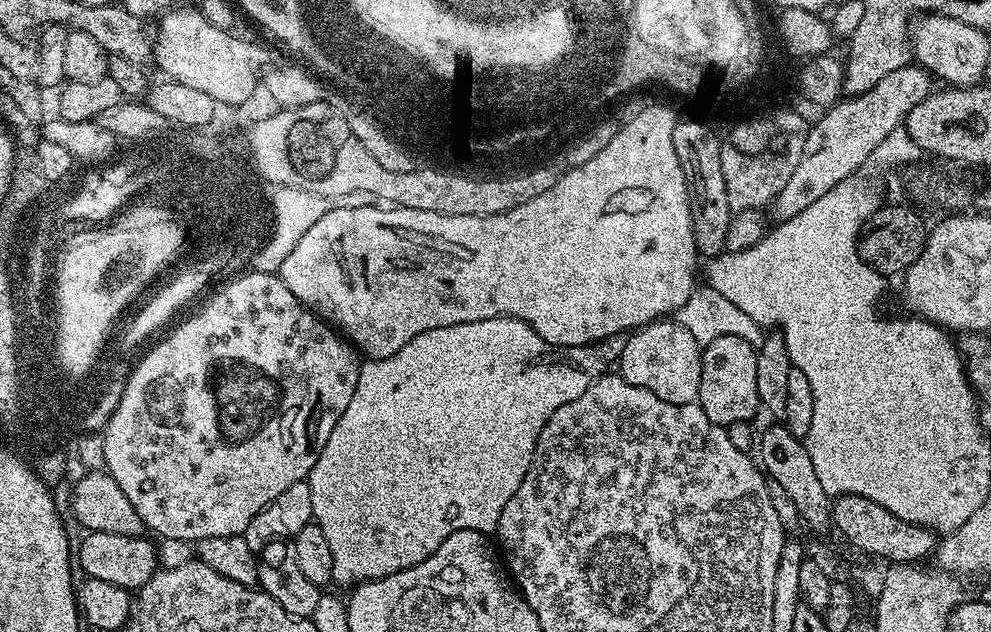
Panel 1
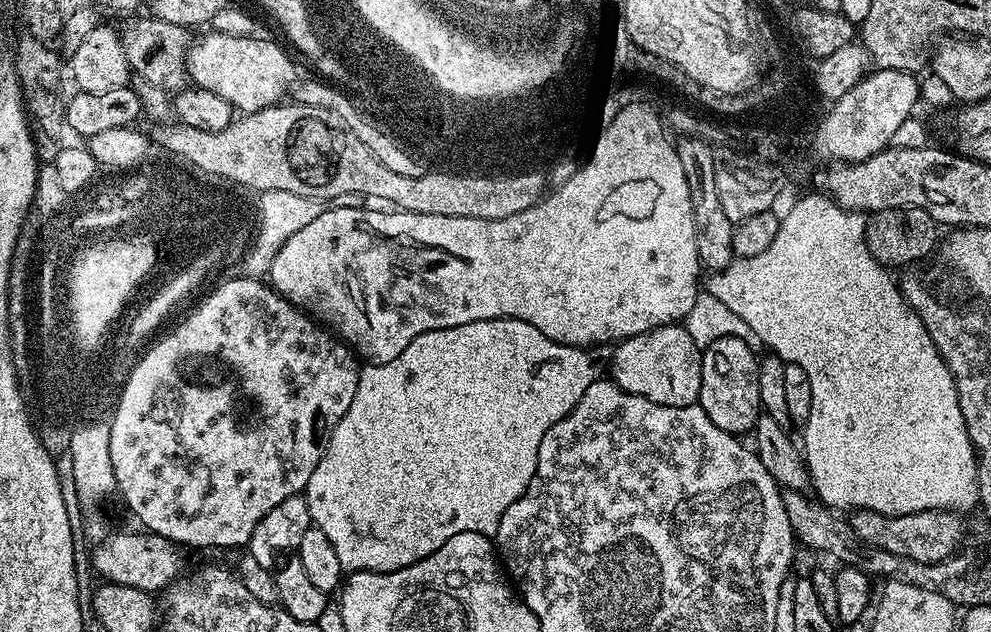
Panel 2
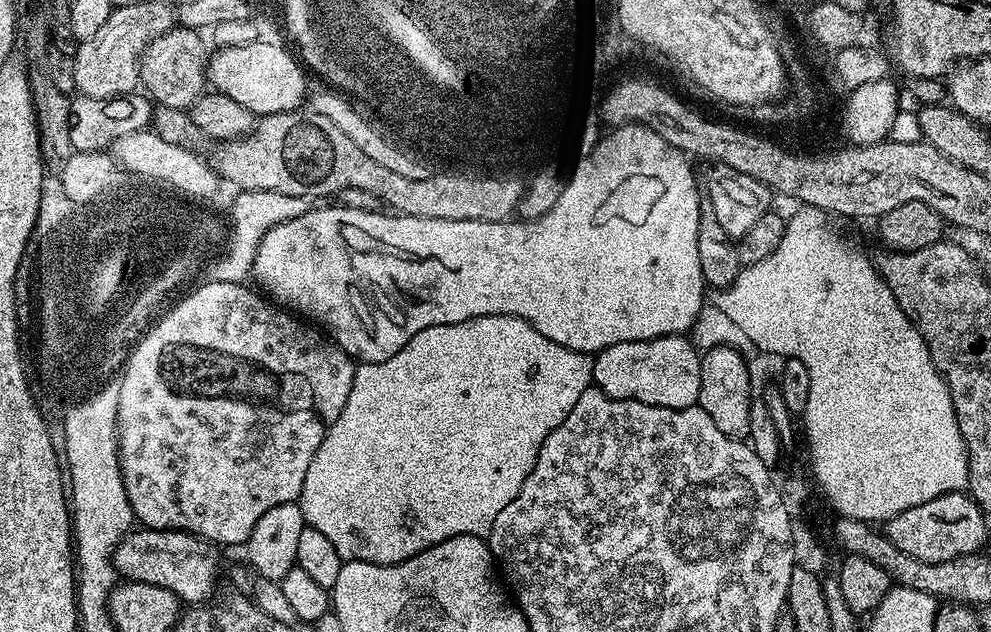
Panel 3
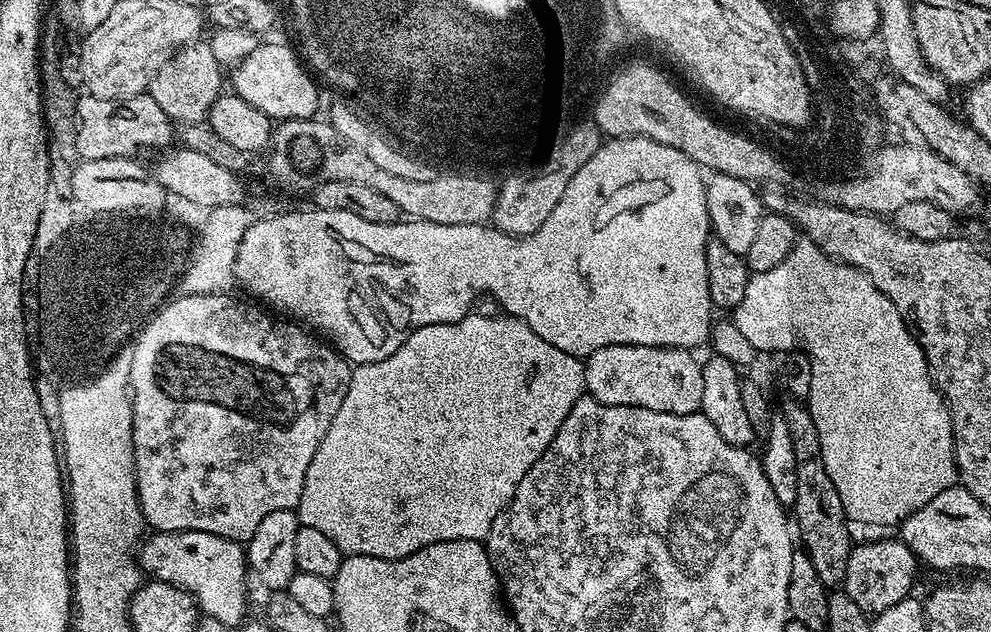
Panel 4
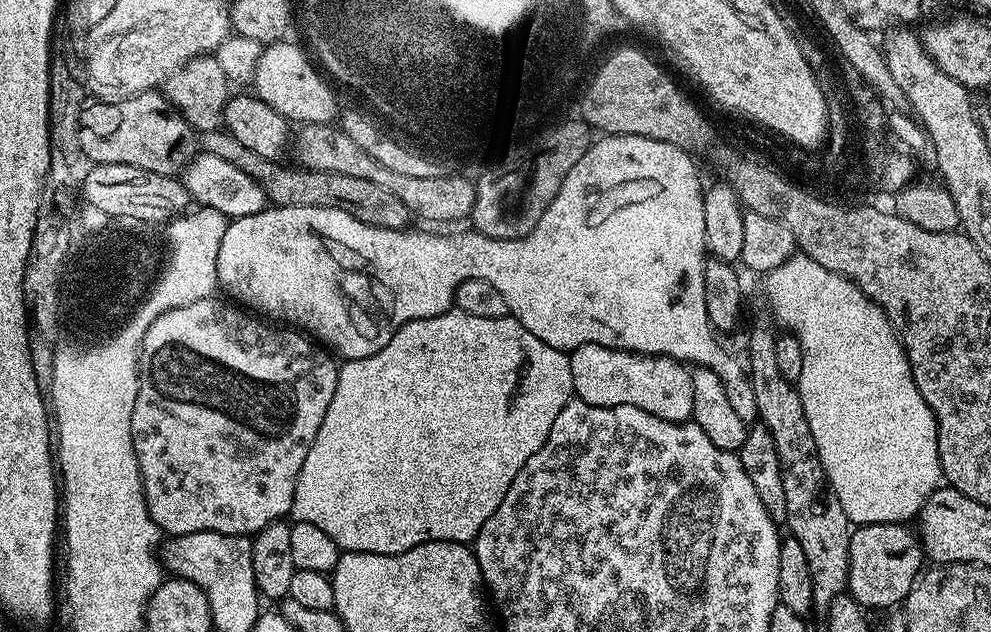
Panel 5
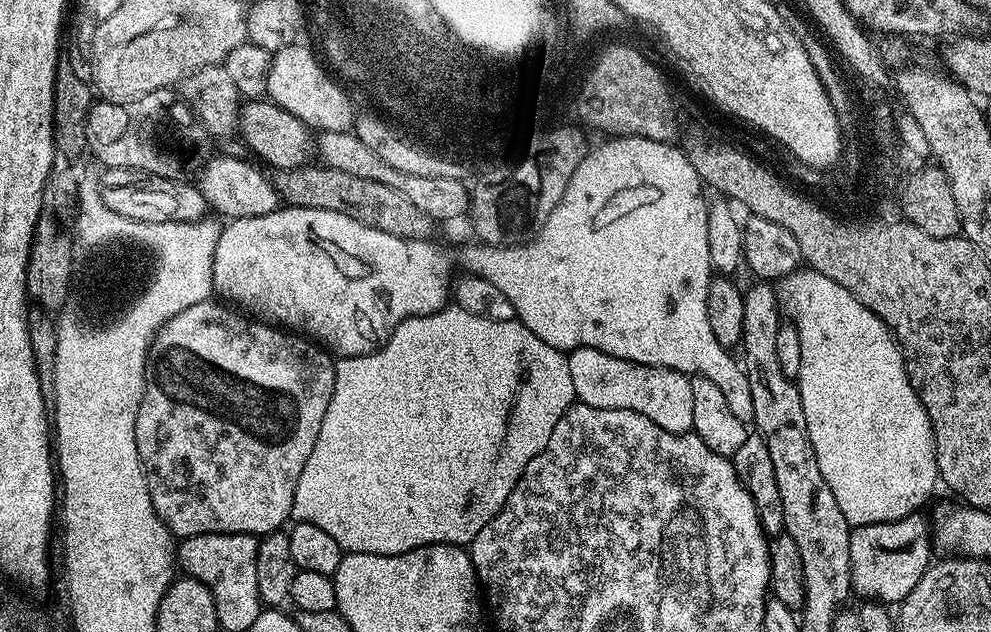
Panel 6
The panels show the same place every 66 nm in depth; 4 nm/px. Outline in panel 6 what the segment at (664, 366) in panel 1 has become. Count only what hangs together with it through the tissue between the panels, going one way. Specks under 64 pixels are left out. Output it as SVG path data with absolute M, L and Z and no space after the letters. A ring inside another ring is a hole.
M574 348L567 353L570 366L570 379L574 381L576 400L586 406L594 406L602 410L634 410L634 414L642 414L642 418L650 418L667 432L691 432L694 422L694 394L690 390L692 377L678 370L646 366L638 362L630 362L622 358L614 358L605 352L593 348Z

